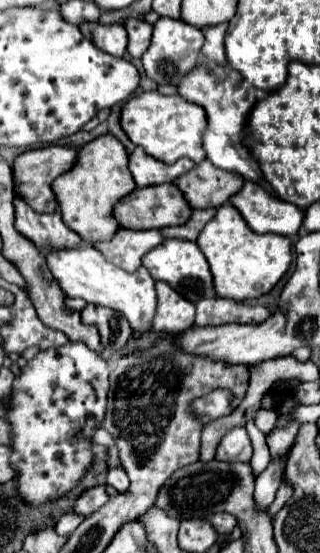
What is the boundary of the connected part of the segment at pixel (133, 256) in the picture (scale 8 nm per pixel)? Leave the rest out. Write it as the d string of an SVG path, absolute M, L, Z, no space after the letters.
M119 229L111 241L93 243L93 247L97 247L107 257L107 261L133 273L135 269L141 267L143 255L153 247L157 247L161 241L163 241L163 235L159 231Z

